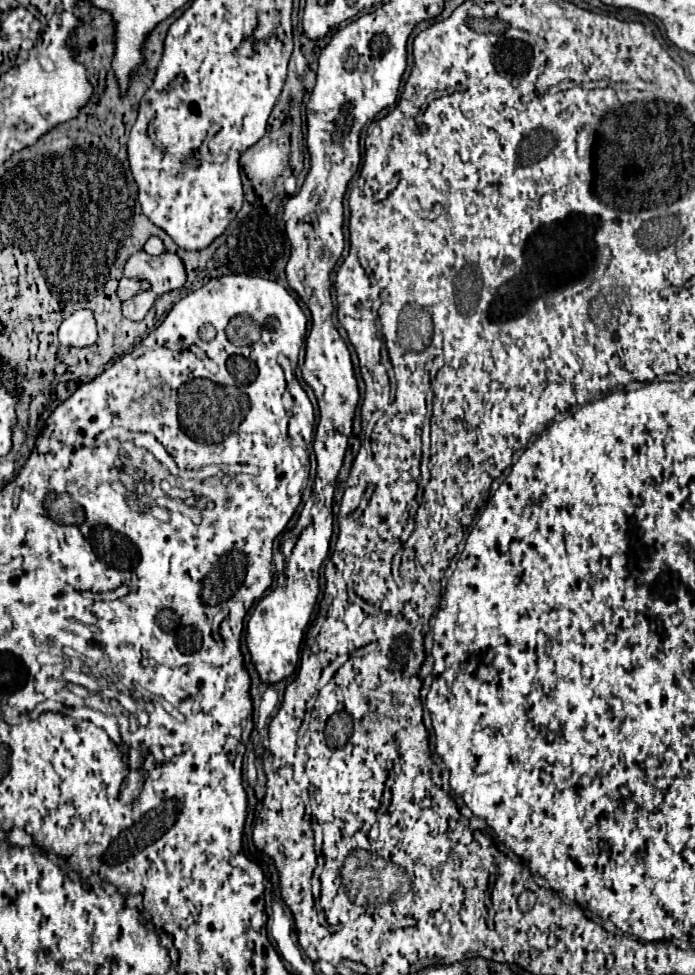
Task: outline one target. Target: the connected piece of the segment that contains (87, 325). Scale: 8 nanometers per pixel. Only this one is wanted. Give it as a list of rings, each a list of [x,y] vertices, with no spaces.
[[[89,309],[76,310],[60,324],[60,344],[64,346],[92,346],[96,342],[96,322]]]

